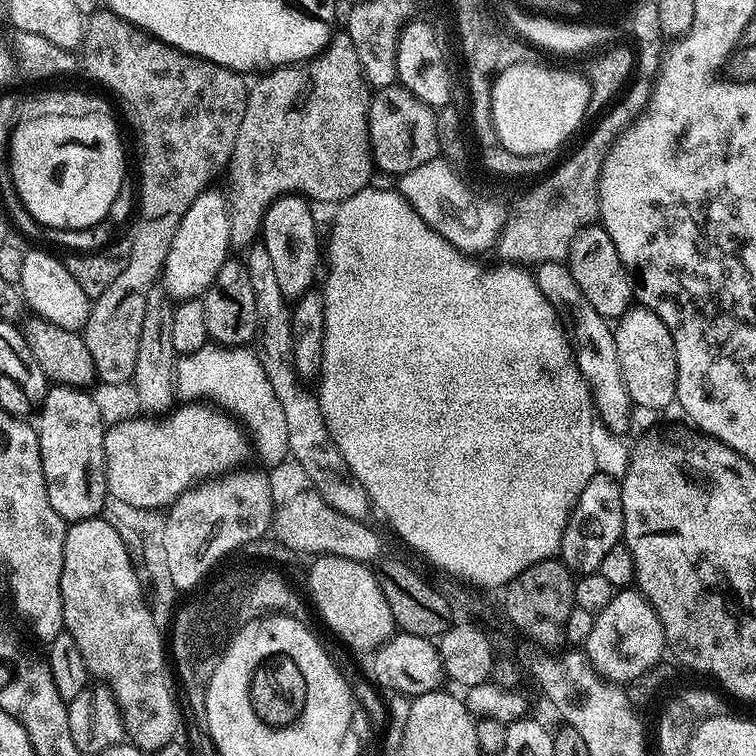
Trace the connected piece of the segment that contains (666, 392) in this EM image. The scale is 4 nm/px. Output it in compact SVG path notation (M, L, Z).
M632 306L615 321L614 331L618 346L618 366L622 370L622 382L626 382L628 397L633 405L639 408L668 408L676 404L676 351L674 338L670 338L670 330L666 330L666 322L658 318L649 308Z

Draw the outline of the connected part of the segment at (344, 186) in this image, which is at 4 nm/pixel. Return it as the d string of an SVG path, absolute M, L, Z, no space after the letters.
M337 31L333 35L328 47L319 56L303 62L297 62L291 66L273 67L271 70L265 71L261 76L264 77L256 85L253 83L249 87L246 114L242 114L242 126L238 126L238 138L234 138L234 150L230 154L226 169L226 177L228 176L226 203L228 206L228 222L230 226L229 245L233 249L240 248L240 250L247 249L248 245L252 244L261 235L266 210L279 196L295 194L305 197L312 202L321 200L324 204L335 206L340 201L350 198L354 194L358 194L369 187L371 180L368 179L371 178L372 172L374 173L372 143L370 142L370 134L368 133L368 111L370 110L370 102L372 101L372 92L364 79L364 71L359 64L357 51L354 50L354 44L350 42L347 31Z

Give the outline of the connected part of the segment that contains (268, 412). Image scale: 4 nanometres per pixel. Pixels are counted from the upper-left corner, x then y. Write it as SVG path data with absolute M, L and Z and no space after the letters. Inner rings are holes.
M209 342L203 348L181 355L176 361L176 395L184 402L207 402L228 414L239 422L250 441L251 447L260 454L260 460L268 464L272 460L272 448L285 443L286 414L282 414L282 402L278 402L278 394L274 394L274 386L266 378L266 370L262 370L259 355L248 346L221 346Z

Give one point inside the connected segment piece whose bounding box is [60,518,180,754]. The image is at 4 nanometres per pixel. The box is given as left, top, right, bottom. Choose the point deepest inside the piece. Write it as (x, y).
(105, 611)

